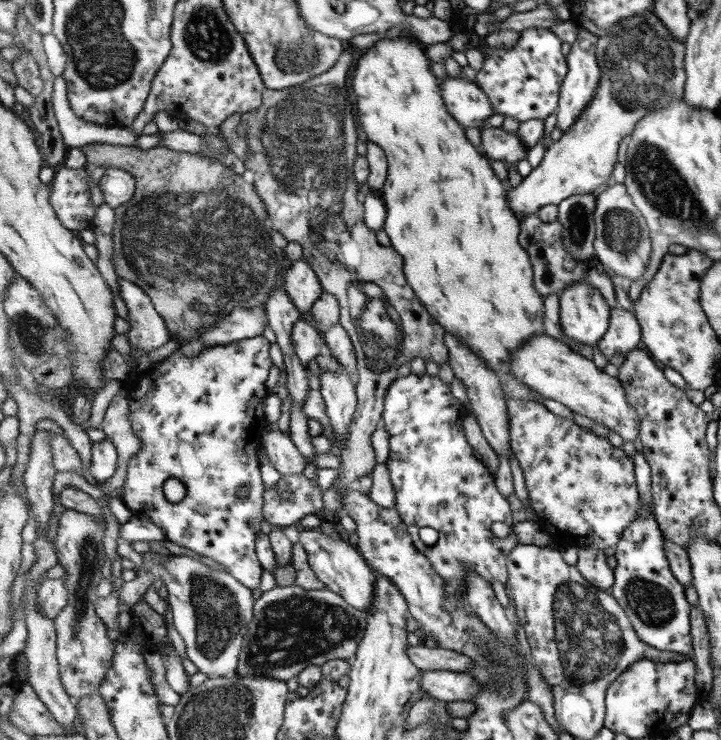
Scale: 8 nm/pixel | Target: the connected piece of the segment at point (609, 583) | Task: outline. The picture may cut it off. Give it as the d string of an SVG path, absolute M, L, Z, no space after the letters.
M579 546L579 561L575 564L587 581L603 591L610 592L615 584L615 570L607 564L603 551Z

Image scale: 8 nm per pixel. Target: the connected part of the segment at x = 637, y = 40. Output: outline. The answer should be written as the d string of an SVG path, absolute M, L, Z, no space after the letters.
M655 12L626 18L609 34L599 37L597 56L601 83L598 94L574 128L549 145L541 163L519 186L508 191L510 207L519 220L538 214L549 204L559 205L578 194L595 192L614 177L619 142L627 141L645 116L669 108L671 102L686 94L686 50L686 43L677 41Z

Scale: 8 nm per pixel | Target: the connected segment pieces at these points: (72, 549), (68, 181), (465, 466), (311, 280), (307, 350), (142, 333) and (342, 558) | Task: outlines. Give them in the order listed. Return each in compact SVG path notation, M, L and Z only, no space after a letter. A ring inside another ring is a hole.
M65 509L58 523L57 557L65 569L67 587L69 587L69 604L54 620L58 636L58 660L62 683L73 700L86 694L98 694L102 688L109 669L113 667L116 654L116 642L108 635L108 626L97 614L97 586L103 578L103 566L107 552L103 546L105 538L105 517L97 519L86 512Z
M63 167L59 169L51 182L51 204L58 213L59 220L71 230L80 231L92 228L96 208L92 203L91 192L87 188L87 168Z
M411 371L409 375L399 376L389 387L383 413L385 430L389 432L389 457L386 463L395 485L397 504L395 507L408 526L415 547L428 557L429 562L433 564L433 570L443 578L447 598L452 599L455 596L463 600L469 584L467 575L473 571L480 572L489 584L493 584L493 580L499 580L507 585L510 578L509 556L520 544L515 534L497 538L491 530L495 522L504 522L509 527L513 525L513 512L507 498L497 488L495 476L491 476L489 468L475 455L471 444L467 442L463 430L463 418L467 412L463 404L451 394L451 388L443 380ZM425 527L431 527L438 532L438 541L432 546L427 546L419 538L419 530Z
M306 258L293 261L284 279L287 294L302 316L308 310L312 310L317 299L325 291L317 273L309 266Z
M302 319L295 324L293 332L297 356L306 367L311 367L312 360L327 350L325 331L316 329Z
M118 277L130 320L130 329L126 333L130 344L147 351L161 348L173 336L165 319L157 312L149 294L134 282Z
M295 524L300 532L299 544L306 551L310 569L315 572L319 581L326 589L339 594L353 608L362 613L372 610L375 601L375 583L377 572L369 567L367 560L361 556L359 549L352 539L333 539L321 533L321 528L305 530L303 526Z

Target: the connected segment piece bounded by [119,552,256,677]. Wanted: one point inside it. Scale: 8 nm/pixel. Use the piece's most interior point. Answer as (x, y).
(212, 611)

